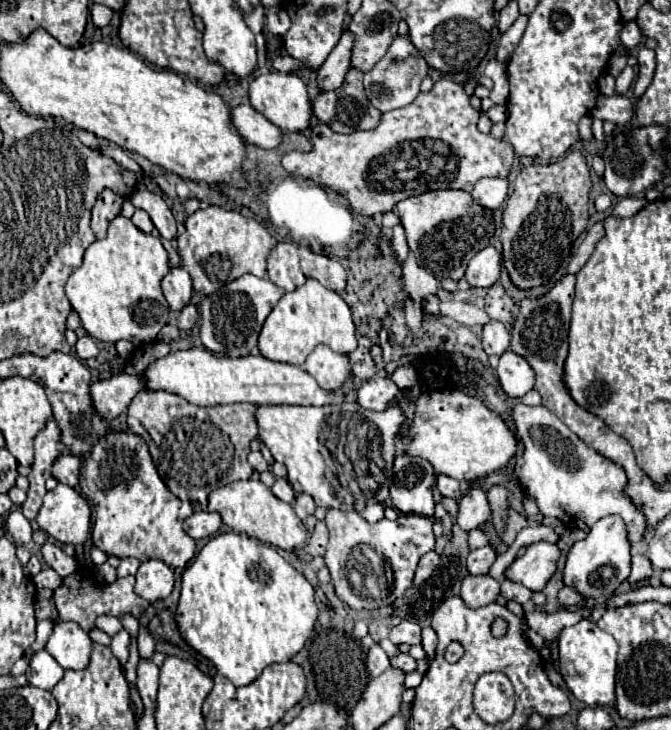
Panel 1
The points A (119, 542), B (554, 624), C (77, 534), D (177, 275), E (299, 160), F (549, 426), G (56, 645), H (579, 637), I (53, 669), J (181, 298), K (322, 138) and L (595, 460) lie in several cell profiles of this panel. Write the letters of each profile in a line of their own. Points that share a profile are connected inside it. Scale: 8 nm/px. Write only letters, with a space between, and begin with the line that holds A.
A
B
C
D J
E K
F L
G
H
I

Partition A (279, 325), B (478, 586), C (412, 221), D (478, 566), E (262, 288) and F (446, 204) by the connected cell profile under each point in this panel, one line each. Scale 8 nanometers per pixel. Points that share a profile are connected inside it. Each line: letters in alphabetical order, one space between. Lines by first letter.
A
B
C F
D
E

